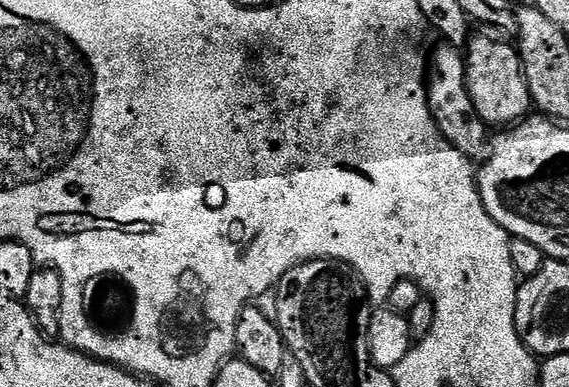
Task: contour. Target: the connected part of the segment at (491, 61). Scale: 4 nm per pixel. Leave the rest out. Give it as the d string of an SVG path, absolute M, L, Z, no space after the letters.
M490 33L482 34L486 35L475 34L468 43L471 55L469 55L469 58L472 61L467 62L466 65L466 80L470 86L470 96L476 105L476 113L480 113L480 117L486 124L494 129L506 129L531 114L532 100L526 80L526 71L522 67L522 56L518 54L517 46L513 42L505 43L502 40L505 38L495 37Z

